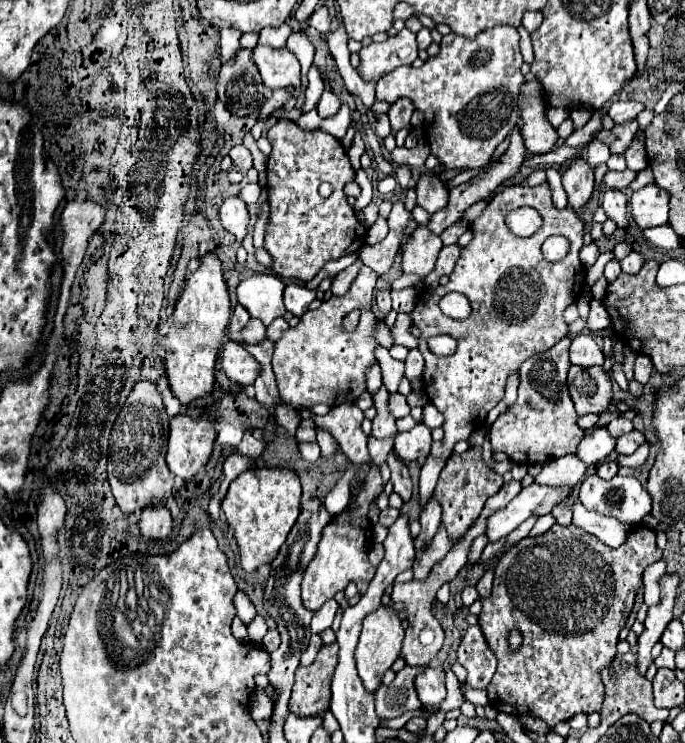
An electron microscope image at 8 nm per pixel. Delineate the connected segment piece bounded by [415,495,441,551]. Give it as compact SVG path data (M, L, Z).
M435 495L425 503L419 521L421 521L421 533L419 533L419 537L415 539L415 549L417 549L417 551L425 549L425 545L433 539L433 535L437 533L437 529L439 529L439 525L441 525L441 505L439 505L439 501L435 499Z

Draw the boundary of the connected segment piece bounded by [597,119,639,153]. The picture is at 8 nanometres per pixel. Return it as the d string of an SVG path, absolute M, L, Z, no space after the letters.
M631 119L631 121L625 121L621 125L615 125L609 131L601 131L601 135L597 135L597 139L607 143L613 153L625 153L625 149L633 141L633 135L637 133L637 129L639 129L637 119Z

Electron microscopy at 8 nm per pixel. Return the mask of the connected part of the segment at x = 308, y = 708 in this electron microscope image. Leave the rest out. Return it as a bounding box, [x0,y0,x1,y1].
[289,643,337,717]

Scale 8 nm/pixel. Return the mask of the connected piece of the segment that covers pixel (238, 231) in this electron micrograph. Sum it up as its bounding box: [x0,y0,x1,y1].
[221,195,249,243]

